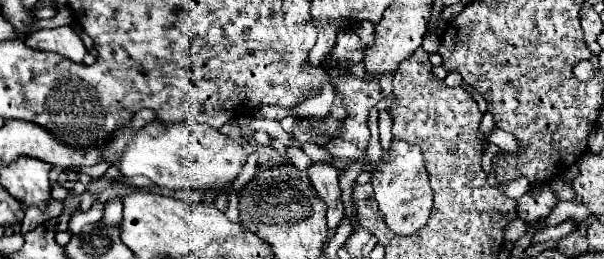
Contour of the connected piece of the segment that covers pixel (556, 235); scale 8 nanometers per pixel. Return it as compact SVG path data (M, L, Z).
M566 219L564 223L556 225L556 227L546 227L542 231L538 231L532 239L532 243L542 243L542 241L560 241L566 235L570 235L570 231L576 229L576 223L572 219Z

